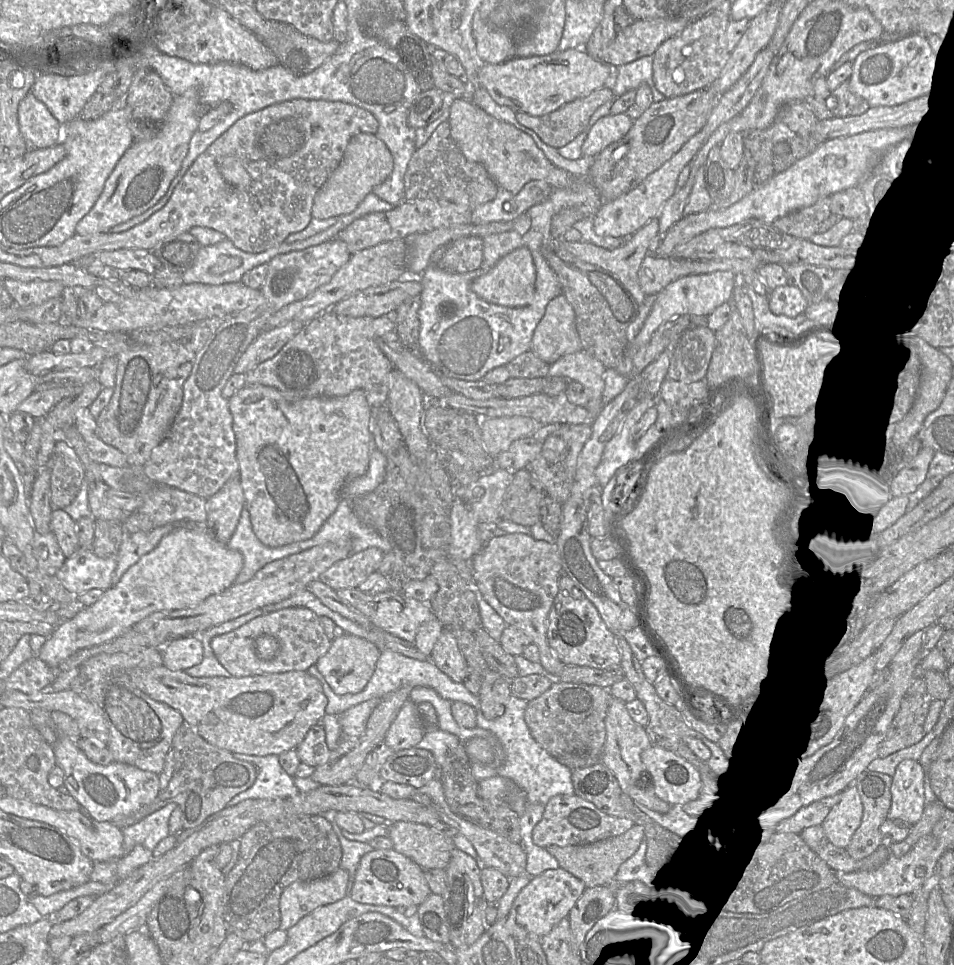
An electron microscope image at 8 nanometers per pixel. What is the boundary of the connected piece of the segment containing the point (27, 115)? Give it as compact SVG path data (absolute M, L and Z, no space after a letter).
M31 92L19 104L18 123L30 148L49 148L61 142L64 126Z

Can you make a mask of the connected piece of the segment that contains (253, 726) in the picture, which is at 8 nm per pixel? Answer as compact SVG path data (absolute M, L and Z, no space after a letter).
M164 665L129 670L132 683L155 701L178 710L184 723L208 743L241 754L265 756L280 755L296 749L309 729L318 724L326 714L328 699L318 679L307 671L290 671L246 677L193 677L186 671L172 671Z

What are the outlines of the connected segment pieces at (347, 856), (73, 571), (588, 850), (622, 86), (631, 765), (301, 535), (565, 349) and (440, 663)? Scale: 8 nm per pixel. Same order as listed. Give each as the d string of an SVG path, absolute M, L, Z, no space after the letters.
M329 810L324 812L321 816L326 818L331 823L334 832L338 836L342 848L340 867L346 870L349 874L346 896L350 896L359 862L365 854L373 851L373 848L369 845L369 843L350 841L346 839L342 835L342 829L336 823L336 813L337 811Z
M92 549L78 551L56 573L56 577L72 595L78 596L91 589L112 587L112 575L117 566L117 555L100 558Z
M634 825L625 833L584 845L548 846L547 851L556 858L561 868L584 882L586 887L613 884L620 866L632 857L645 840L645 830Z
M654 55L644 56L633 62L624 64L615 69L615 75L610 82L610 84L605 86L610 86L615 94L613 99L613 104L610 110L611 115L617 115L620 113L625 113L631 106L635 104L636 90L642 84L647 84L652 91L653 101L660 102L666 97L656 88L653 80L653 61Z
M615 697L611 699L607 710L605 727L606 742L601 762L612 771L621 790L635 802L659 813L667 813L671 805L655 795L652 775L647 774L646 777L644 775L645 766L641 760L641 754L652 745L645 727L636 723L628 713L625 703Z
M247 385L237 391L228 400L233 417L233 431L236 438L236 457L239 465L238 477L245 497L245 506L249 511L252 529L262 544L268 547L280 547L312 538L324 522L335 512L345 484L352 478L366 473L370 454L373 451L373 410L369 406L364 391L358 389L341 397L313 397L290 402L275 388L263 385Z
M562 293L546 306L544 316L534 331L531 350L551 365L562 356L581 349L574 309Z
M443 628L430 655L432 662L454 682L463 683L468 664L461 653L455 636Z

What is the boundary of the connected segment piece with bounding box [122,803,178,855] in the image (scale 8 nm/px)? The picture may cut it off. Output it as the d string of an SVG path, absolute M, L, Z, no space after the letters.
M169 803L159 810L146 816L136 824L123 828L122 833L124 855L131 852L136 845L141 845L152 852L158 843L170 834L168 824L169 818L172 811L177 807L178 805L176 803Z

